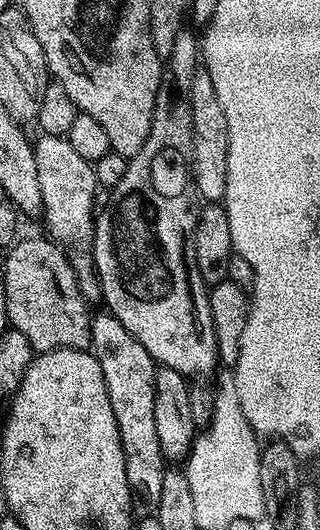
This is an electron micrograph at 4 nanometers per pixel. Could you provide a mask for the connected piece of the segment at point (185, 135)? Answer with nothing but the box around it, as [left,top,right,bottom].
[92,30,218,378]

